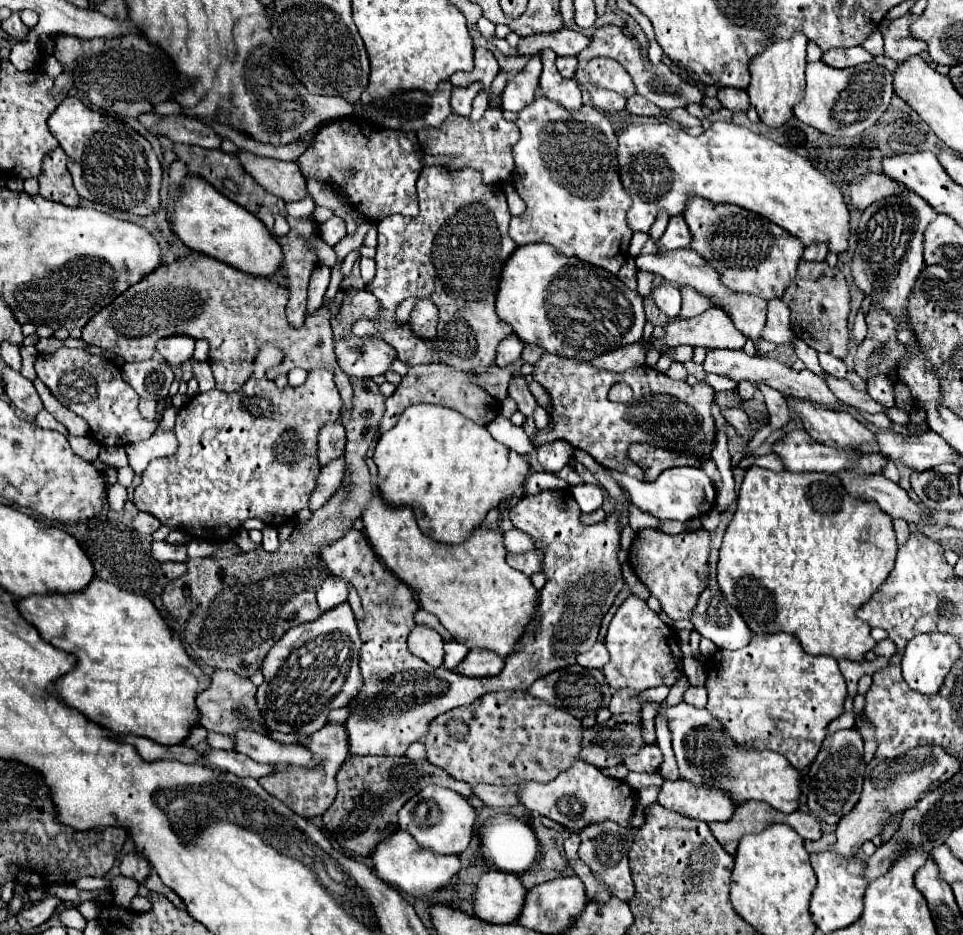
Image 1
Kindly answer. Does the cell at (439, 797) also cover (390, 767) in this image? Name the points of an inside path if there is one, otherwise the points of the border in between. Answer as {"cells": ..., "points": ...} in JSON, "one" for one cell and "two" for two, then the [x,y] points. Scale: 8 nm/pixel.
{"cells":"two","points":[[398,818],[401,808],[415,794],[418,794],[429,784],[443,785],[445,788],[450,788],[461,794],[461,796],[466,797]]}

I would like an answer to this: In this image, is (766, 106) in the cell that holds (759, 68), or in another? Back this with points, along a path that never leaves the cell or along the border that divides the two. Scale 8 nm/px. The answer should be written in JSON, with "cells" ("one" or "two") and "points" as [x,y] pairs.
{"cells":"one","points":[[764,82]]}

